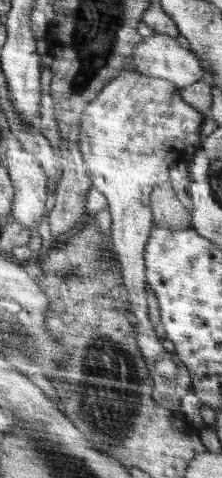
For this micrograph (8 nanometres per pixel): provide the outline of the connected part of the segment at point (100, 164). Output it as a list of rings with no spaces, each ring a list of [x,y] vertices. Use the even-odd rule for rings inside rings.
[[[123,72],[109,82],[92,100],[81,114],[81,133],[79,151],[88,167],[90,180],[98,192],[108,201],[111,216],[111,240],[117,255],[120,268],[125,276],[125,283],[133,302],[134,316],[138,322],[139,346],[145,354],[145,363],[149,367],[150,376],[154,378],[154,388],[159,393],[176,397],[184,397],[192,391],[191,379],[187,368],[172,366],[172,370],[156,368],[156,362],[170,357],[176,361],[177,355],[168,352],[160,343],[148,318],[148,307],[144,285],[148,282],[145,275],[145,248],[153,225],[152,192],[161,182],[169,180],[170,166],[178,163],[188,144],[192,144],[192,134],[200,130],[204,116],[196,107],[186,103],[181,97],[180,89],[169,80],[152,79],[140,72]]]

